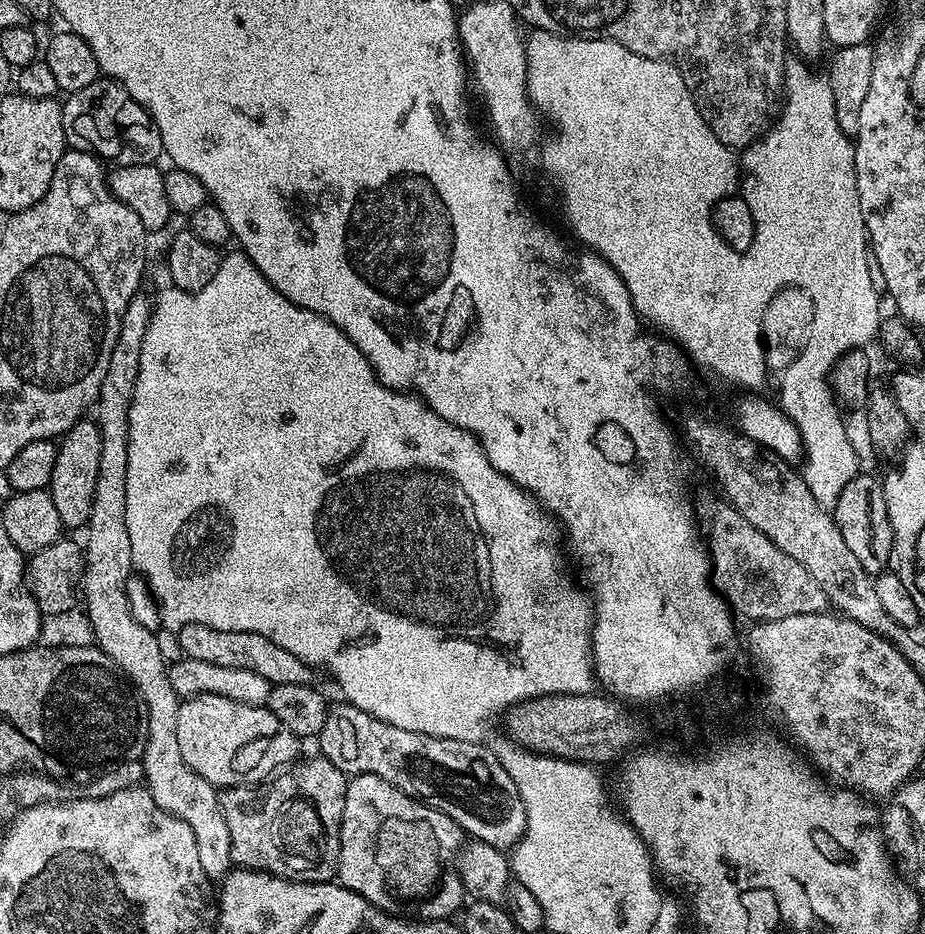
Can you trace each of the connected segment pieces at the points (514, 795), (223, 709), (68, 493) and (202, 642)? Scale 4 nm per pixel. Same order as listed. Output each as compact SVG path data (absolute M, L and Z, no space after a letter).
M333 703L329 707L326 722L318 737L319 755L338 766L338 770L342 770L349 777L374 774L390 782L390 786L402 790L402 794L446 814L472 840L481 840L495 848L508 850L524 837L528 823L524 803L518 794L518 786L514 778L510 778L505 761L500 761L490 749L483 748L483 743L438 738L430 734L402 730L402 726L390 726L390 722L382 722L358 710L353 704L339 703Z
M202 695L185 699L178 710L178 746L182 749L182 758L186 758L186 766L190 766L194 774L202 774L206 782L220 790L236 788L239 784L256 784L264 779L267 781L277 770L297 759L295 756L300 752L300 744L298 737L286 730L286 726L282 726L266 706L255 708L218 695Z
M82 418L74 427L59 437L54 460L54 474L50 478L47 491L54 498L54 506L58 509L58 518L65 529L83 529L90 518L90 510L94 510L94 484L98 482L98 462L102 459L102 434L92 418Z
M187 624L178 630L180 648L185 657L198 662L210 662L214 666L230 666L234 670L250 670L266 682L274 684L312 684L314 669L302 658L294 658L290 650L282 650L282 646L274 646L270 638L262 638L262 634L250 634L234 630L214 630L214 626Z

